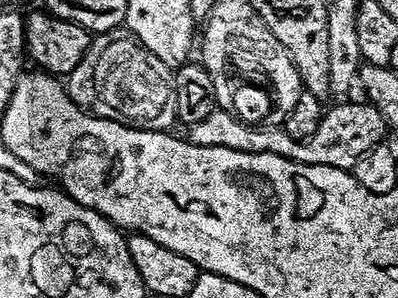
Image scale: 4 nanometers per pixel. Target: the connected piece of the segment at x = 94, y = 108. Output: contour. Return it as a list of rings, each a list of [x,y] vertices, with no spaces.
[[[121,25],[93,38],[82,61],[66,77],[66,90],[82,110],[92,115],[127,123],[139,131],[168,131],[171,123],[177,122],[176,98],[172,79],[163,73],[134,32]]]

